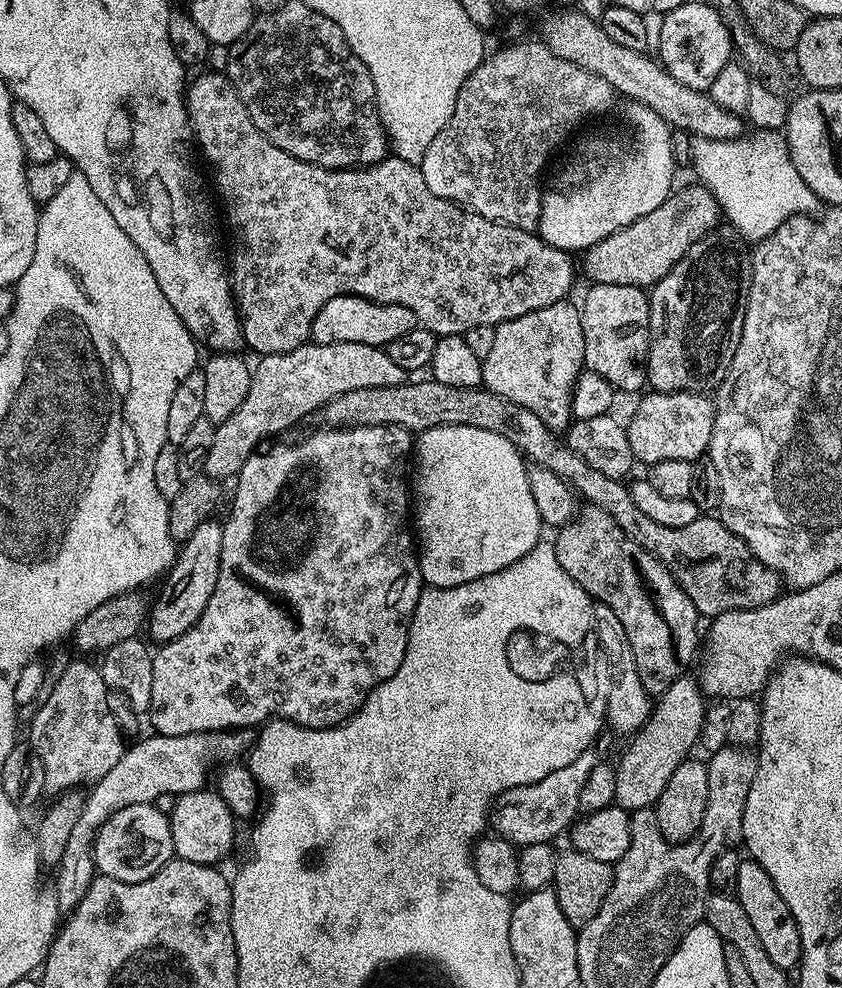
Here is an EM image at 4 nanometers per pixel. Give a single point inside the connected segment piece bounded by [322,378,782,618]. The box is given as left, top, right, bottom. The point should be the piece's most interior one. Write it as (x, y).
(720, 573)

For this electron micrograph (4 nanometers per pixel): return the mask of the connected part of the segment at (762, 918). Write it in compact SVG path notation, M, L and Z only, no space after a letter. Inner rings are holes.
M741 859L734 881L734 895L742 910L746 910L746 918L750 918L750 926L754 926L754 934L758 934L758 942L762 942L766 950L766 958L770 958L770 962L779 968L795 969L800 963L802 946L794 914L790 914L790 906L782 902L782 894L778 894L774 882L770 882L770 874L766 874L766 870L762 870L756 860Z

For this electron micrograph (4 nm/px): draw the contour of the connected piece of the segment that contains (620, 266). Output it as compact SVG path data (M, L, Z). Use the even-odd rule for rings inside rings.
M693 182L689 188L679 188L666 197L658 210L650 210L650 214L638 218L638 222L586 249L582 256L583 275L585 272L592 284L634 286L645 290L666 278L666 274L684 257L686 250L690 250L694 242L701 240L722 220L720 203L710 189L699 182Z

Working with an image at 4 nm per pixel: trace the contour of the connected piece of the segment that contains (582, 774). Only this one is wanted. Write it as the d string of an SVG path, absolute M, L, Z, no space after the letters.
M589 750L578 754L578 758L574 758L570 766L562 766L562 770L554 770L554 774L546 774L546 778L533 784L503 792L498 797L490 816L490 824L495 835L503 836L517 846L547 844L555 841L555 836L560 836L563 832L565 835L580 812L578 794L582 794L582 786L585 785L586 778L590 778L598 762L598 756L594 753L595 751Z

